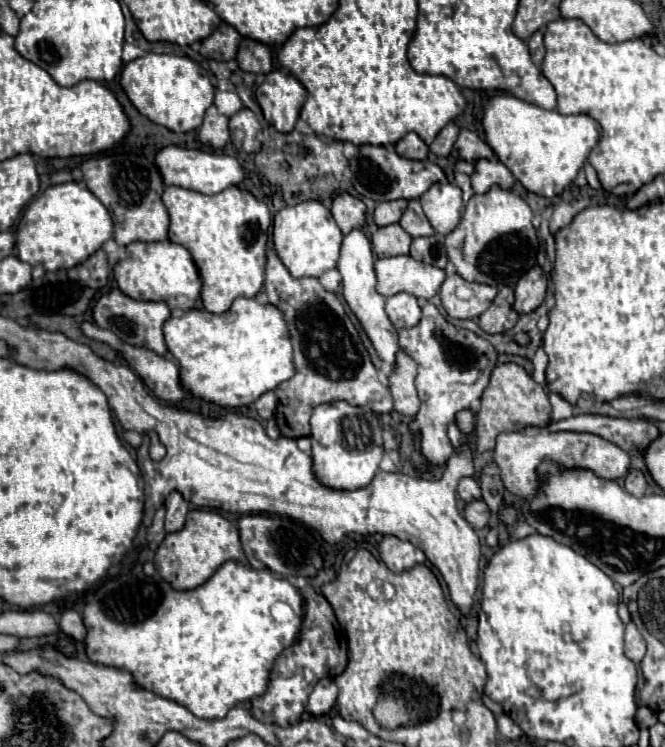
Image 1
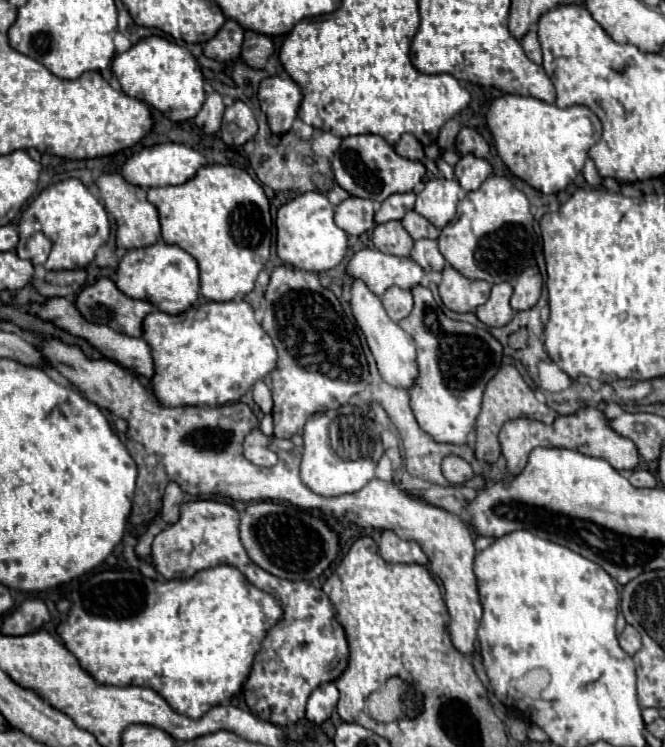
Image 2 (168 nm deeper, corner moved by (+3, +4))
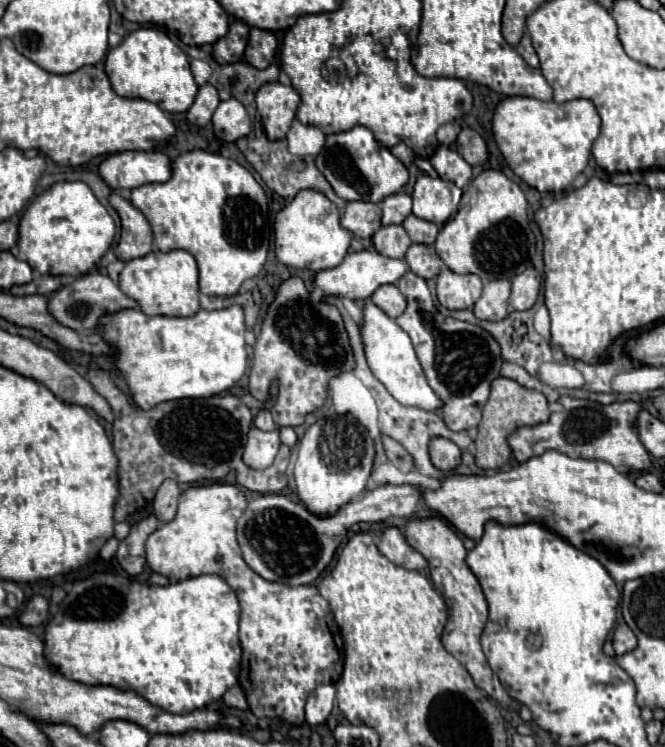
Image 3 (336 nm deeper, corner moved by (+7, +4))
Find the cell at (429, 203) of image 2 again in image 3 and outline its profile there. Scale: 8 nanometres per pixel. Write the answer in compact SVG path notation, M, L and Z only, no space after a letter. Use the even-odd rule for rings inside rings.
M419 176L413 190L413 214L441 228L457 212L459 194L461 190L449 180ZM455 190L457 190L457 202L455 202Z

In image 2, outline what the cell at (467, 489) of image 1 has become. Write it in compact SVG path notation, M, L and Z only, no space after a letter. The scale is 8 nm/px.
M455 454L445 456L445 460L441 462L441 470L451 484L463 484L465 480L473 478L473 468L469 466L469 462L465 462L461 456Z

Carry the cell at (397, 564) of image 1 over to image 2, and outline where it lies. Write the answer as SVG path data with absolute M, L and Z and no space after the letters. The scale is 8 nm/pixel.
M385 530L379 542L379 554L387 562L413 562L409 542L401 540L393 530Z

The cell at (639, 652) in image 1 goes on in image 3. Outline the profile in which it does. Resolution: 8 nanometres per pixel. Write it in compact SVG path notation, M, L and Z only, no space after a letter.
M619 624L615 628L615 634L613 634L613 648L615 648L615 654L621 656L625 652L631 652L633 648L637 646L637 638L635 634L631 632L631 628L627 624Z

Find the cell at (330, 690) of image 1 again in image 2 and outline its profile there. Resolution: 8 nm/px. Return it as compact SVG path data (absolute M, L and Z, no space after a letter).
M333 682L329 684L321 684L307 702L307 720L321 724L325 720L329 720L333 708L337 706L337 698L339 698L339 690L335 688Z

